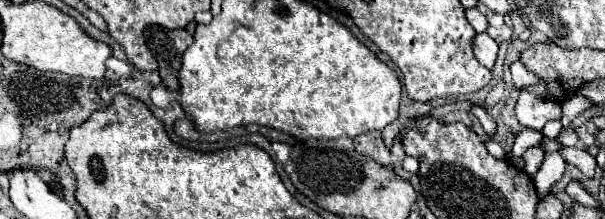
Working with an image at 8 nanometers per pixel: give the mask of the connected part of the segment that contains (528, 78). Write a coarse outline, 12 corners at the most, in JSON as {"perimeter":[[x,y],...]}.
{"perimeter":[[520,61],[510,65],[514,85],[526,87],[538,83],[538,77]]}

